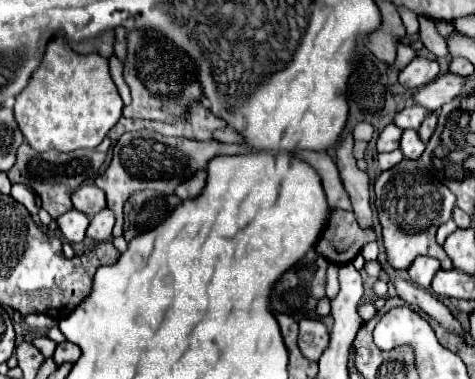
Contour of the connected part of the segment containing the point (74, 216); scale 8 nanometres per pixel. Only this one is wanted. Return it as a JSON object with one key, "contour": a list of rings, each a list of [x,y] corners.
{"contour":[[[69,210],[57,220],[57,224],[59,224],[59,230],[63,232],[63,236],[67,238],[67,242],[79,244],[85,238],[85,230],[89,226],[89,218],[79,210]]]}

